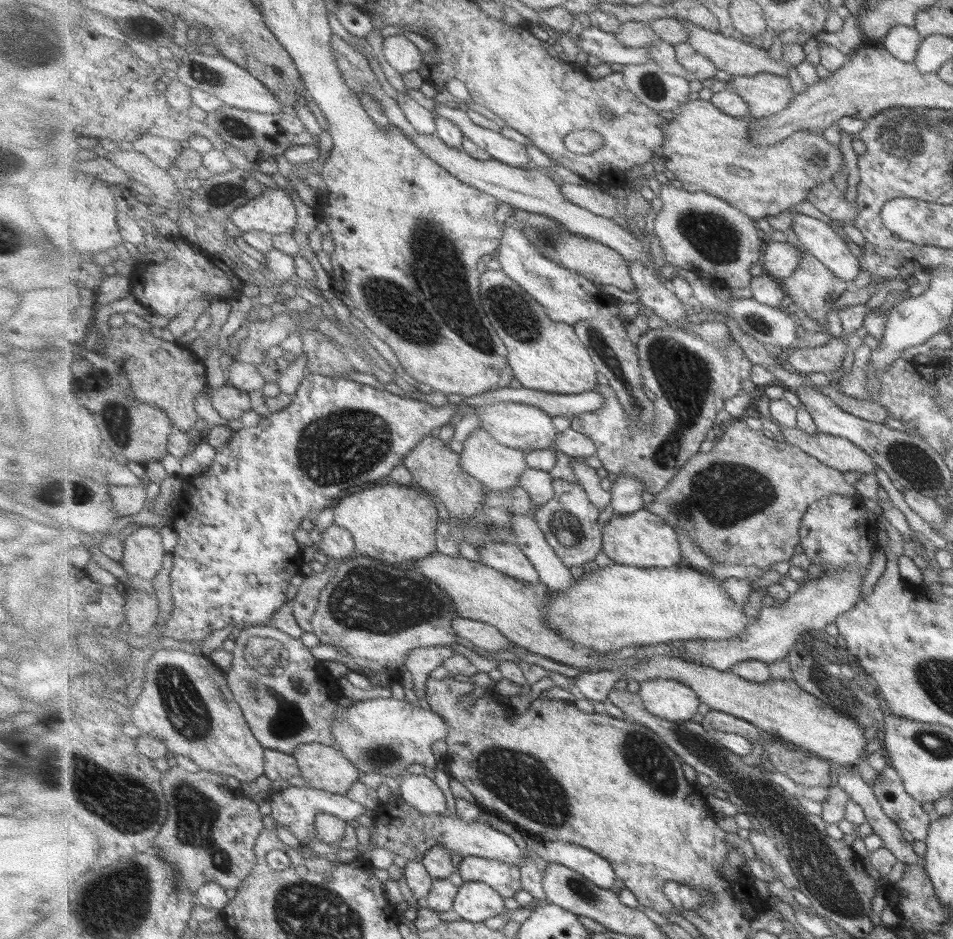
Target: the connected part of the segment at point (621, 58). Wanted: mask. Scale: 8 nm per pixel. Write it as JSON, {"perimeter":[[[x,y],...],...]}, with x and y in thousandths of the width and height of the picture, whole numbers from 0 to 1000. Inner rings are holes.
{"perimeter":[[[626,29],[612,30],[608,37],[609,53],[625,60],[630,67],[654,69],[681,68],[685,66],[679,50],[660,50],[652,47],[646,36]]]}

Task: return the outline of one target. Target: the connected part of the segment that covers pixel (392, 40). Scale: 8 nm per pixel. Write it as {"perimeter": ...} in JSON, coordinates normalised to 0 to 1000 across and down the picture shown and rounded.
{"perimeter":[[[423,37],[402,40],[401,55],[406,67],[421,81],[445,71],[446,60],[442,53]]]}

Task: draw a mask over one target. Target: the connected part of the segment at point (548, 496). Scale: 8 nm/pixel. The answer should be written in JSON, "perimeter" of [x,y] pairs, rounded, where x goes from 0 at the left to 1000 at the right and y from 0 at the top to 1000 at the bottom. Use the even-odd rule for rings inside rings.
{"perimeter":[[[555,496],[552,502],[549,502],[545,510],[545,518],[556,524],[558,537],[560,538],[557,543],[559,551],[561,551],[562,544],[568,539],[581,530],[583,525],[581,523],[581,511],[582,509],[578,507],[578,504],[571,501],[561,501]]]}

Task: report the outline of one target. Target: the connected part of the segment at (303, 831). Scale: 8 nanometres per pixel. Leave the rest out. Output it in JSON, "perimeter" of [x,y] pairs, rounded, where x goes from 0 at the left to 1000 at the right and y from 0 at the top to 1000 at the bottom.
{"perimeter":[[[304,838],[300,842],[288,842],[284,848],[277,848],[275,853],[283,855],[285,867],[283,868],[291,880],[301,882],[313,895],[316,900],[324,902],[327,896],[335,894],[334,885],[331,882],[331,870],[337,866],[347,867],[357,870],[360,874],[371,875],[376,869],[383,867],[384,860],[377,854],[366,852],[362,847],[354,847],[347,843],[331,839],[311,839]]]}

